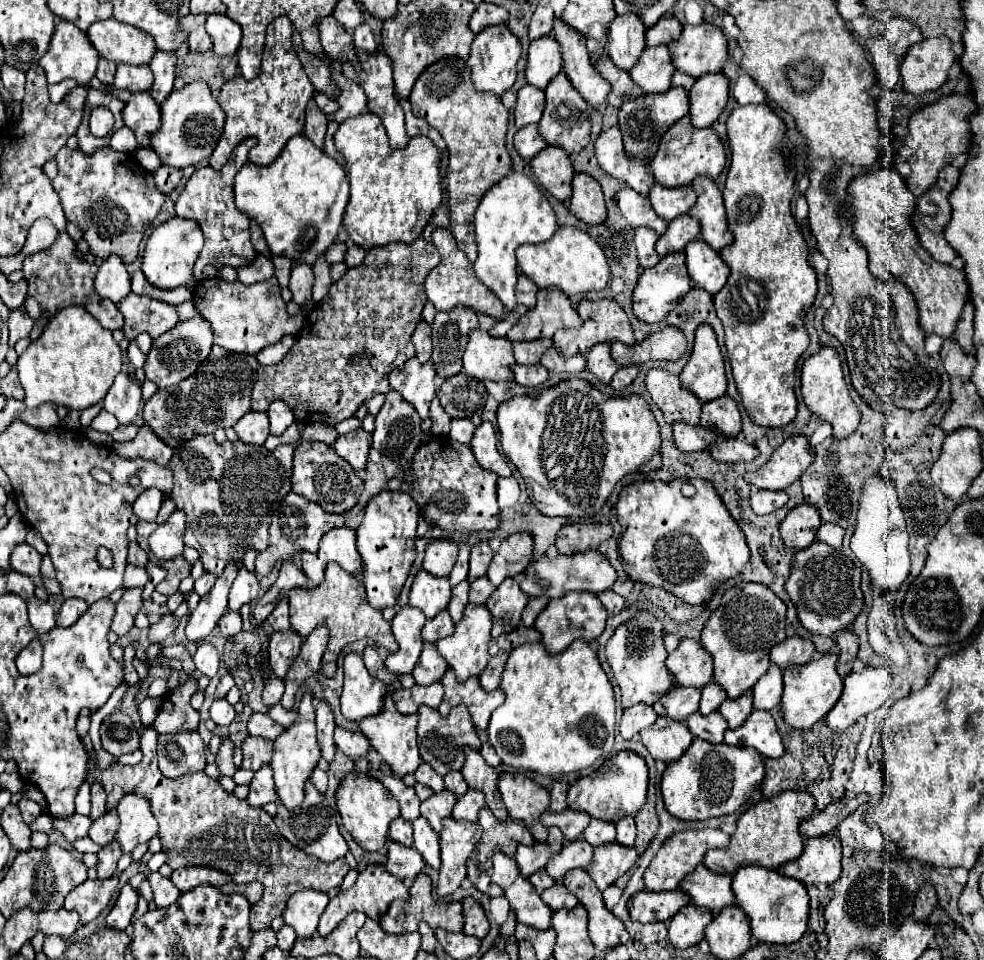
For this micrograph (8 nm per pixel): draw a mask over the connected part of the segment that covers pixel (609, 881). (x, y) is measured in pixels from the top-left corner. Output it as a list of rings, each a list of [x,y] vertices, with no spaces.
[[[612,842],[610,846],[598,846],[598,850],[594,850],[592,864],[586,868],[586,872],[600,890],[606,890],[630,868],[634,868],[634,864],[636,850],[626,850],[624,846]]]

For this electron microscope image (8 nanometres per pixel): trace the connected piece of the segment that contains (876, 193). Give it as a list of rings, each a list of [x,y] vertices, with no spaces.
[[[874,170],[862,176],[856,176],[850,184],[848,184],[848,194],[852,196],[852,208],[854,208],[854,222],[852,222],[852,234],[854,238],[866,248],[868,252],[868,268],[872,272],[872,266],[876,266],[876,274],[880,272],[888,272],[894,280],[906,284],[918,304],[918,324],[922,328],[922,332],[926,336],[930,334],[938,334],[944,340],[952,340],[954,338],[954,328],[956,322],[962,314],[962,308],[968,300],[968,286],[964,280],[964,272],[956,270],[952,266],[934,262],[934,258],[930,258],[930,254],[926,254],[926,250],[922,250],[918,246],[918,238],[914,238],[914,230],[910,230],[910,210],[914,210],[914,196],[910,194],[910,190],[904,184],[904,178],[896,172],[896,170]]]

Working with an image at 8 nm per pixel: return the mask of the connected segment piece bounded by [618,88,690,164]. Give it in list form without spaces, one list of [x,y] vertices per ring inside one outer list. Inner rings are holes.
[[[670,88],[664,94],[644,94],[636,100],[626,102],[620,108],[618,126],[620,126],[620,132],[622,132],[624,152],[626,152],[628,158],[638,158],[638,160],[644,160],[646,164],[650,164],[650,160],[658,152],[658,144],[660,144],[662,136],[666,134],[666,130],[674,122],[678,122],[682,116],[686,116],[686,110],[690,108],[690,102],[688,102],[686,94],[688,92],[684,92],[684,90]]]

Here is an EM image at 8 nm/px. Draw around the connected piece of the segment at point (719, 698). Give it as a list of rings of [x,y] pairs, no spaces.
[[[710,682],[710,686],[704,686],[702,690],[702,700],[700,700],[700,712],[706,716],[706,714],[712,714],[720,708],[720,704],[726,700],[726,692],[716,684],[716,682]]]

